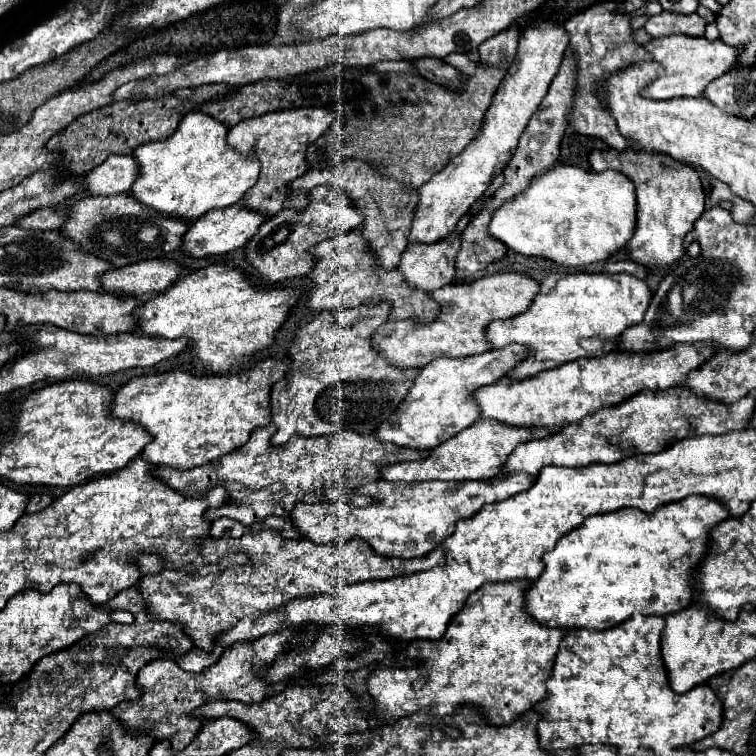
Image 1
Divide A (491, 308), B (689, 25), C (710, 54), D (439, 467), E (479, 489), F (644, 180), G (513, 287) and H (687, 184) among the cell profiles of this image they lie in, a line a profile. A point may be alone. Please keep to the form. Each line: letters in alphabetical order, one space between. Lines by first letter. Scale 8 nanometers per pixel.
A G
B
C
D
E
F H

